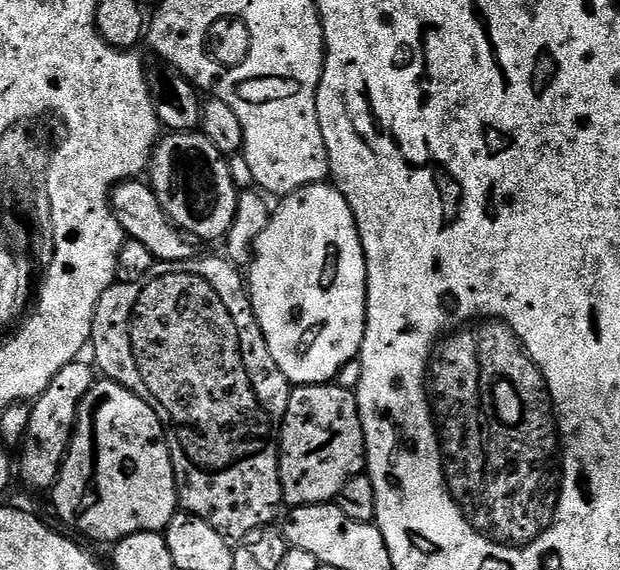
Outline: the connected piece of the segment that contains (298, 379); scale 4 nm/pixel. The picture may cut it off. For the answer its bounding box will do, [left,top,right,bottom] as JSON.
[248,182,366,385]

